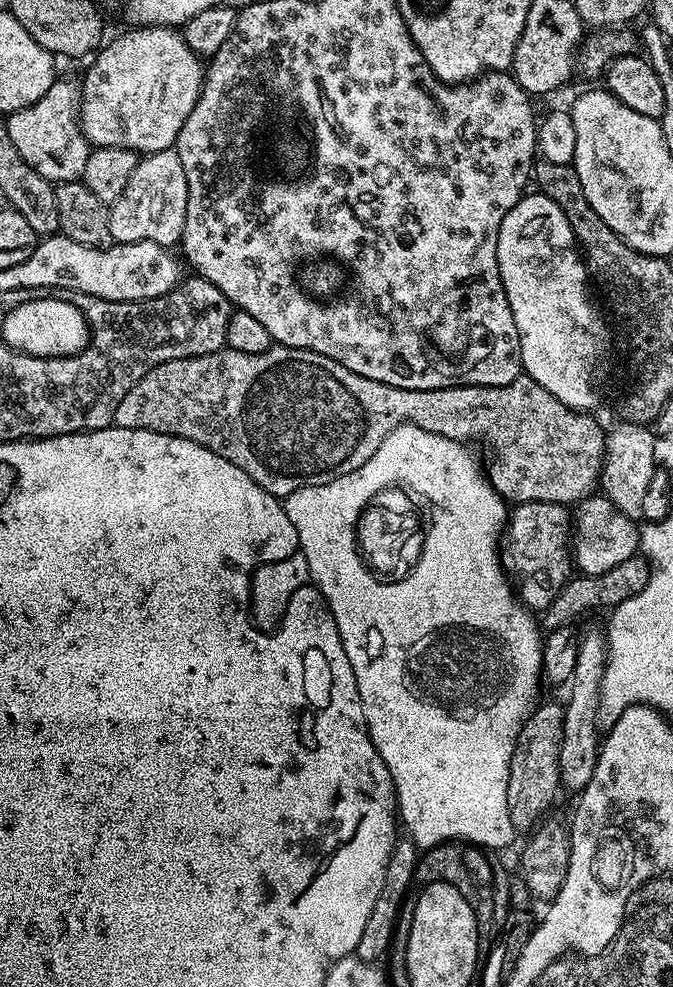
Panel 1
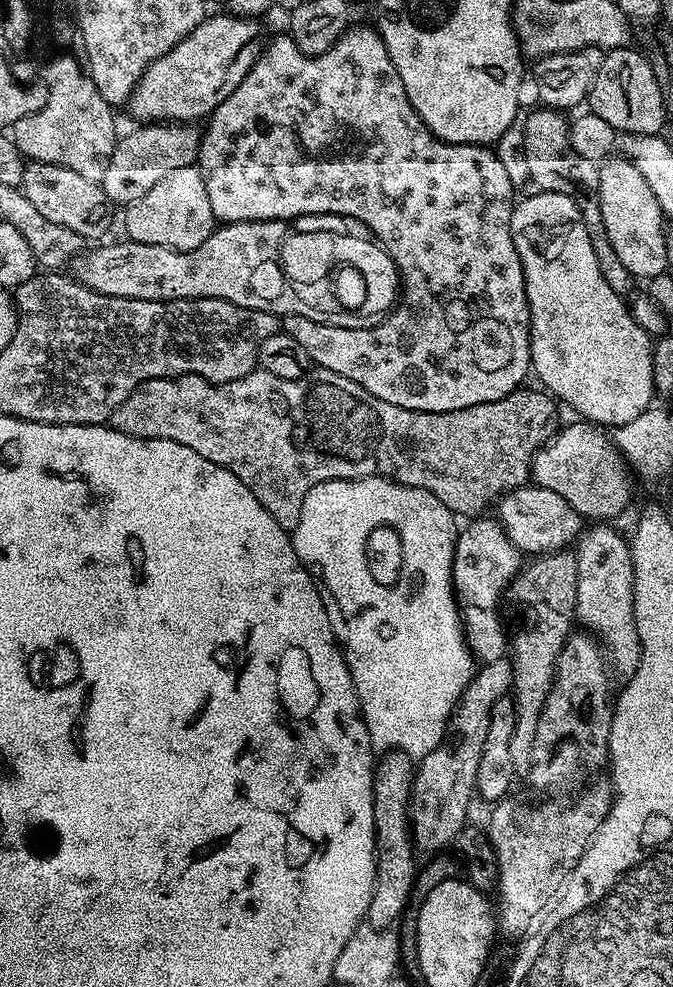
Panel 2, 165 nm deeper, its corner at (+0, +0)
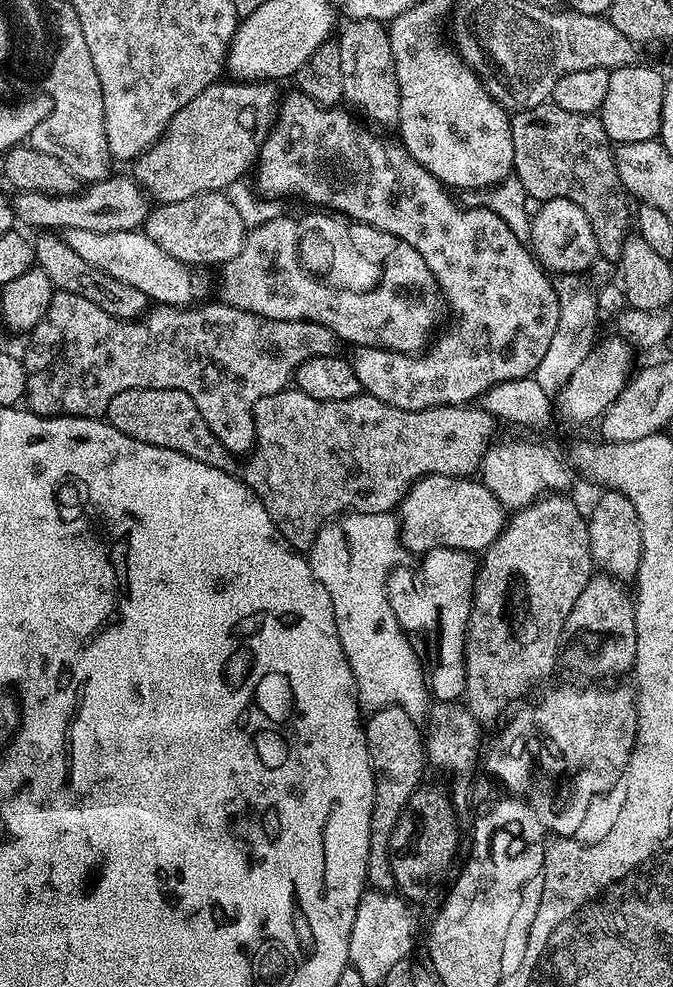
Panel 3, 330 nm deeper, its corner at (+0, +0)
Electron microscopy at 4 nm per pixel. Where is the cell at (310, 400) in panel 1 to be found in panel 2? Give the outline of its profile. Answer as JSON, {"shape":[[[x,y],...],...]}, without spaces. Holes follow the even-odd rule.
{"shape":[[[257,370],[225,384],[212,384],[204,376],[186,374],[142,382],[118,406],[111,423],[122,434],[173,440],[198,450],[202,458],[234,473],[285,530],[295,528],[302,502],[314,485],[327,480],[361,480],[377,473],[397,484],[425,488],[453,514],[472,518],[483,513],[487,504],[495,505],[501,496],[525,487],[532,475],[532,457],[555,437],[557,401],[547,391],[539,391],[531,392],[524,386],[506,398],[462,410],[419,412],[382,402],[358,382],[323,370],[305,374],[299,380],[283,380]]]}

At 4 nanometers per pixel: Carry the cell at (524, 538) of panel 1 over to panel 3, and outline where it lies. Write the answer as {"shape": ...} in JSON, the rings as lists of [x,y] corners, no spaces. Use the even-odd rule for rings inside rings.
{"shape":[[[431,548],[423,553],[421,560],[424,561],[416,577],[412,577],[404,566],[387,573],[388,600],[396,611],[400,627],[413,637],[424,639],[422,656],[427,661],[426,672],[432,679],[430,688],[435,699],[459,701],[464,690],[464,642],[478,564],[473,553],[460,548]]]}

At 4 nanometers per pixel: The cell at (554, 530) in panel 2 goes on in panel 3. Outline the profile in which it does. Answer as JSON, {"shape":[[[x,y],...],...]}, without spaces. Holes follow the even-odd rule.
{"shape":[[[421,476],[420,479],[408,487],[408,493],[405,494],[403,500],[401,500],[398,505],[398,523],[400,526],[400,539],[409,553],[416,554],[417,552],[417,554],[423,554],[429,552],[431,548],[460,548],[464,552],[480,554],[496,541],[498,534],[504,529],[506,523],[506,509],[500,505],[498,498],[494,498],[494,494],[490,494],[490,490],[486,490],[484,484],[481,484],[479,479],[465,478],[463,476]]]}

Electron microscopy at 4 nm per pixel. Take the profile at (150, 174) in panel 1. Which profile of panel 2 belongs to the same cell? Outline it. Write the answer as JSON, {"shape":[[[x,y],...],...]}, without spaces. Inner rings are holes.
{"shape":[[[195,166],[172,170],[166,174],[166,178],[146,190],[142,198],[127,205],[123,212],[123,235],[127,239],[150,246],[162,246],[175,252],[189,252],[202,246],[202,242],[210,238],[218,224],[216,215],[210,210],[210,198],[206,198],[200,170]]]}

